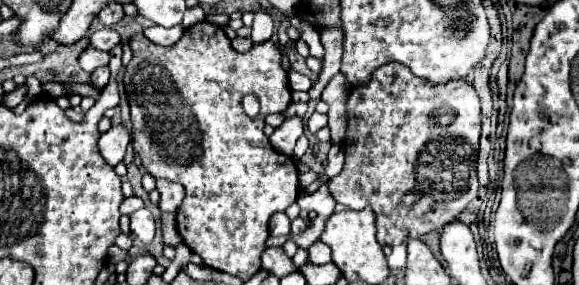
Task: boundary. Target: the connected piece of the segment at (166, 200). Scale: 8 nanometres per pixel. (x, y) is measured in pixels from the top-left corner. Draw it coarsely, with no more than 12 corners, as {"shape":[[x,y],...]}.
{"shape":[[157,178],[159,210],[175,212],[185,198],[181,184]]}

